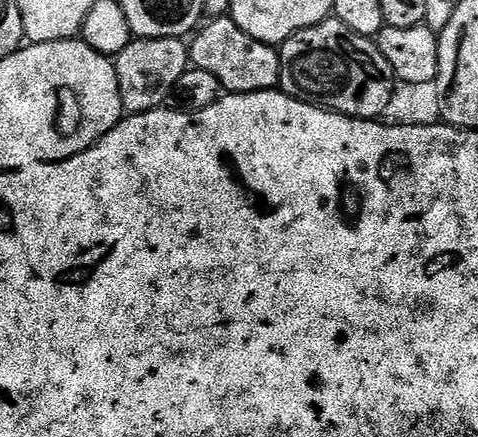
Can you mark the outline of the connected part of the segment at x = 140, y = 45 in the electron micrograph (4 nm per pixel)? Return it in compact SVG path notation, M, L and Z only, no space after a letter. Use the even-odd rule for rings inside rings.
M175 36L154 38L153 40L136 38L126 46L126 50L122 50L119 56L115 57L114 63L125 113L150 112L154 108L161 107L167 101L164 100L167 96L169 99L173 95L178 78L182 78L184 71L190 67L190 48L183 39Z

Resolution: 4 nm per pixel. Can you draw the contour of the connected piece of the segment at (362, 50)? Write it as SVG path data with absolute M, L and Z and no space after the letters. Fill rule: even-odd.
M329 18L321 24L310 26L301 32L295 32L289 40L279 45L280 53L280 82L279 91L295 100L304 100L307 104L318 104L322 108L333 112L340 112L343 116L354 116L358 120L376 120L383 117L390 106L392 92L398 81L394 70L390 70L390 62L382 58L380 48L375 39L354 34L350 26L340 20Z

